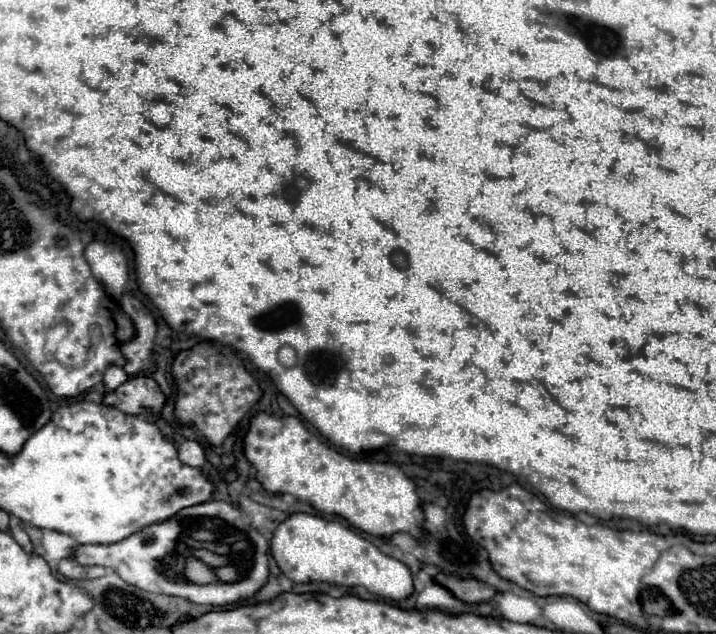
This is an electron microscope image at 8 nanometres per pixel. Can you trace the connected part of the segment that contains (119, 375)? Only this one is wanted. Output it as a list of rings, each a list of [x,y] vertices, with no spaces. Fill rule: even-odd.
[[[111,364],[111,366],[107,366],[107,370],[105,370],[103,382],[105,382],[105,388],[107,388],[107,390],[113,390],[113,388],[117,388],[119,384],[123,384],[127,378],[129,378],[129,376],[123,372],[123,368]]]

